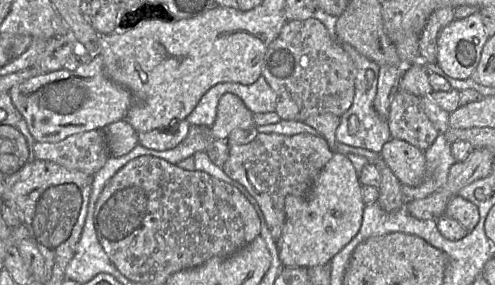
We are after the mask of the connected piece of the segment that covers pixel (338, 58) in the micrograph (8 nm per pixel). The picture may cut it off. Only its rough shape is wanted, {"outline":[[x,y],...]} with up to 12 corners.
{"outline":[[314,16],[288,21],[261,75],[282,120],[341,117],[356,76]]}

